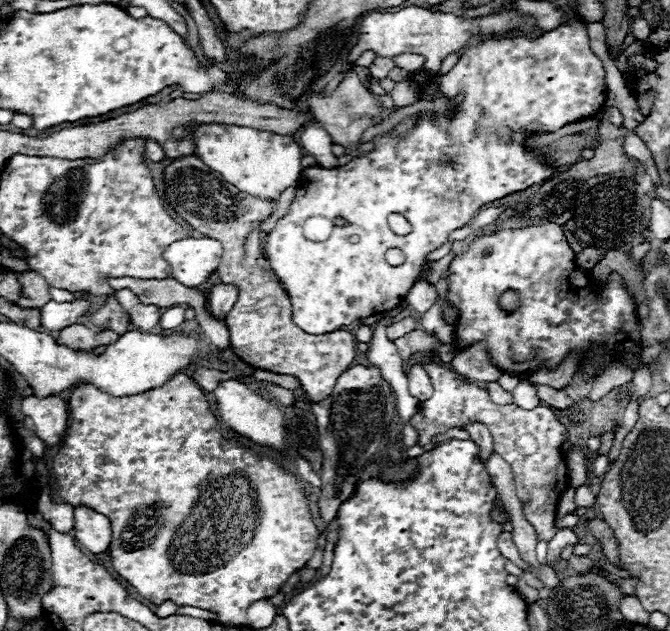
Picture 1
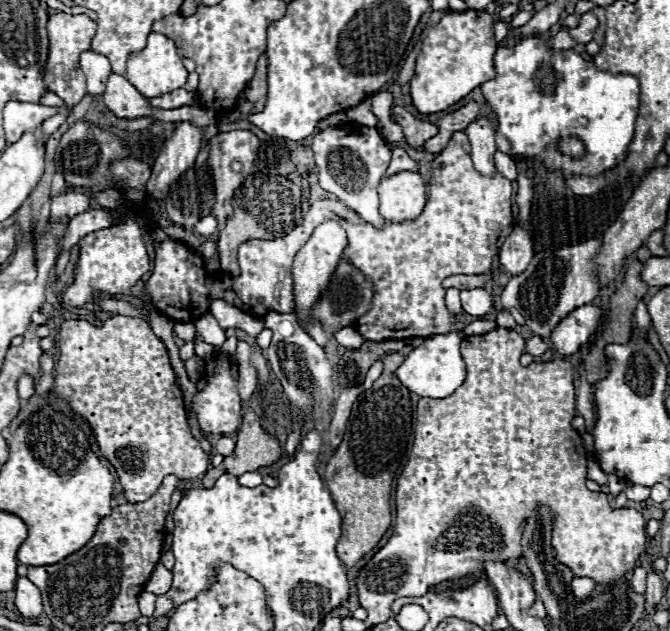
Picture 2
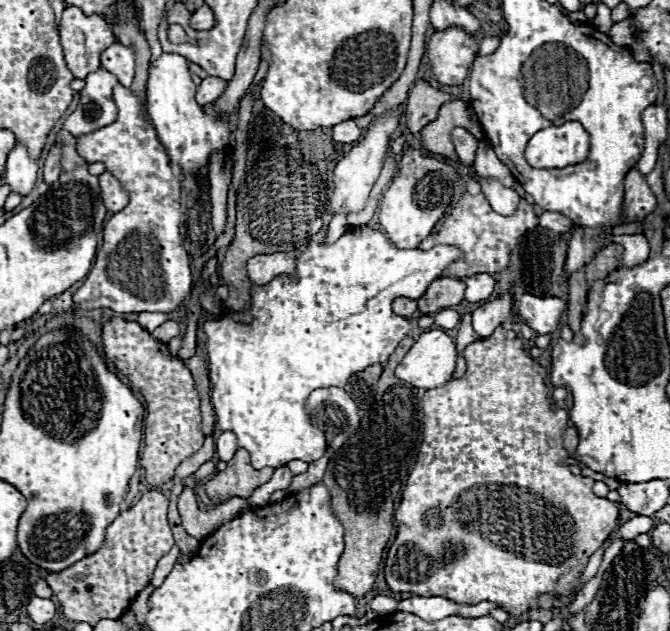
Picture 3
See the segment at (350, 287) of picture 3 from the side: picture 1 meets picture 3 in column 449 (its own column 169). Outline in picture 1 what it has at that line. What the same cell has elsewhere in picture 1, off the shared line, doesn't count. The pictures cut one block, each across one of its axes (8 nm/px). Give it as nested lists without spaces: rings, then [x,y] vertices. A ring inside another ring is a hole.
[[[184,238],[164,250],[164,260],[172,268],[172,278],[184,286],[200,286],[216,270],[222,244],[214,238]]]

